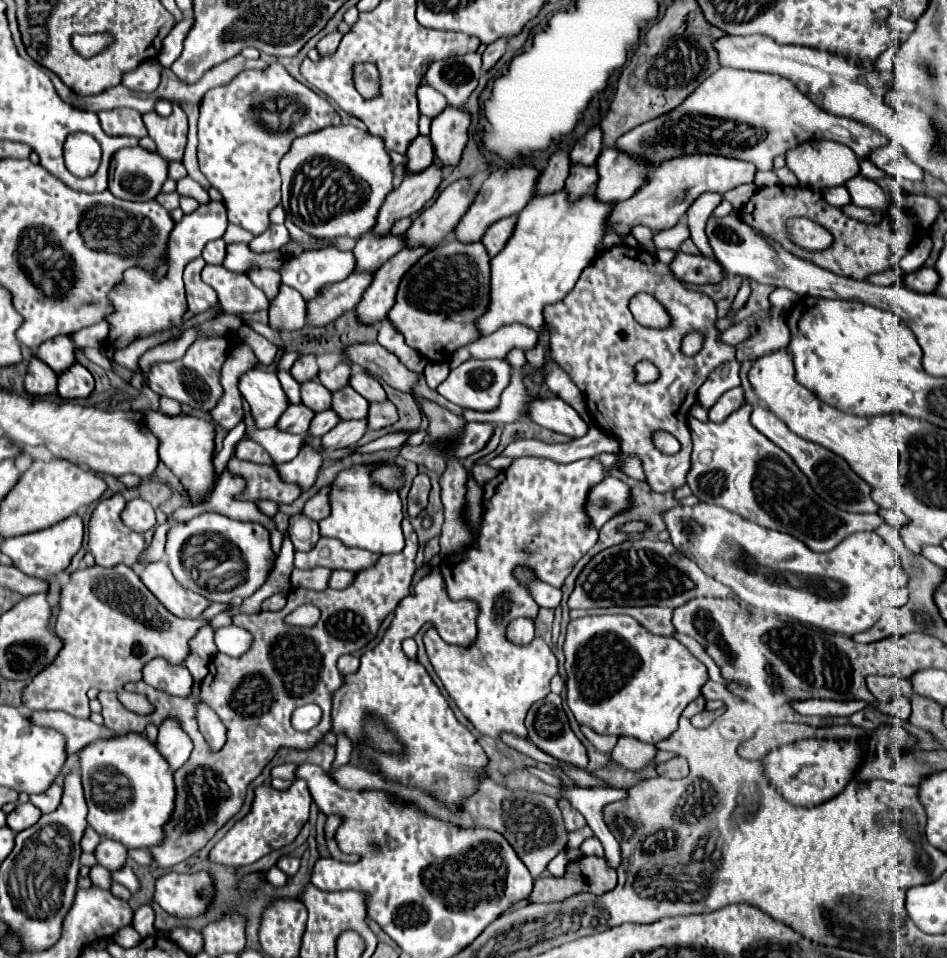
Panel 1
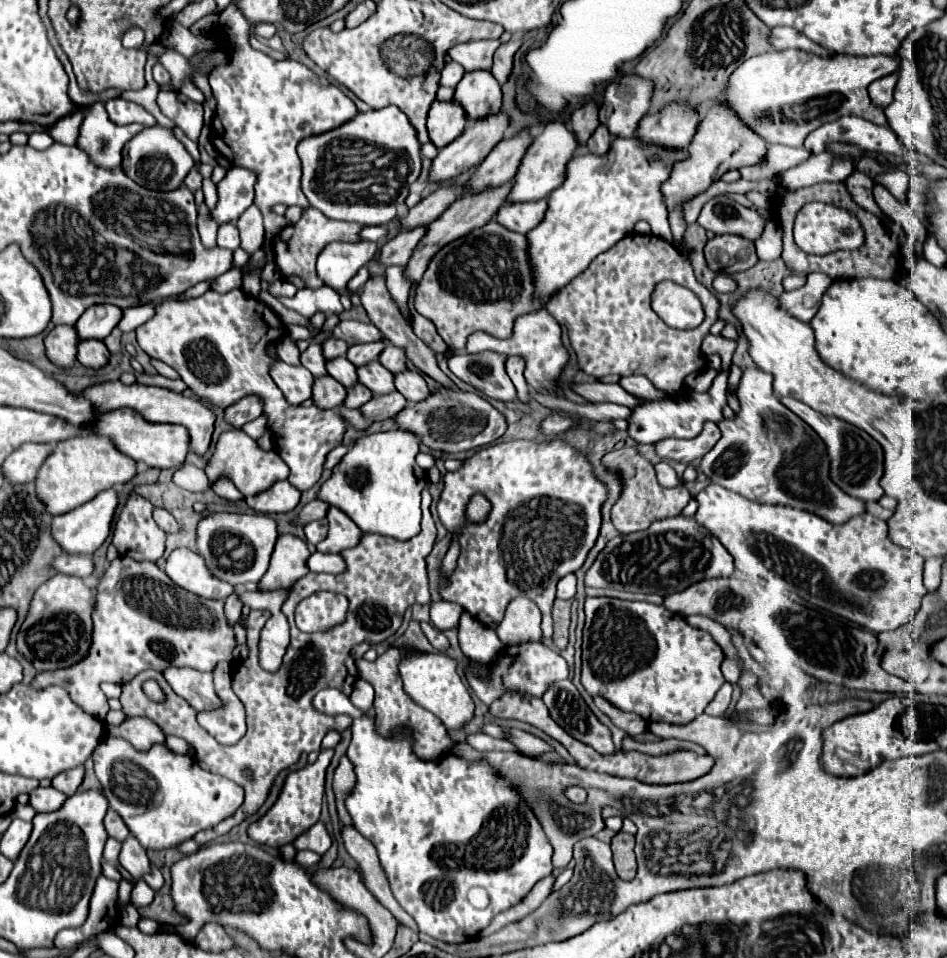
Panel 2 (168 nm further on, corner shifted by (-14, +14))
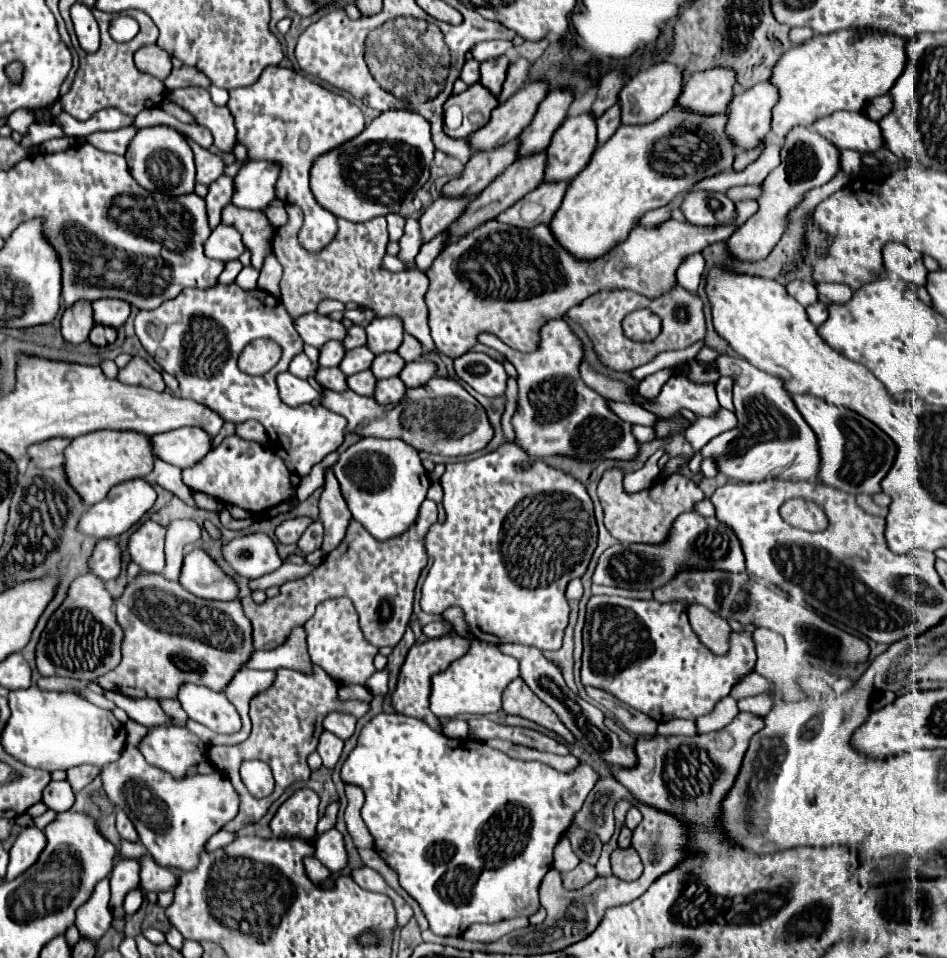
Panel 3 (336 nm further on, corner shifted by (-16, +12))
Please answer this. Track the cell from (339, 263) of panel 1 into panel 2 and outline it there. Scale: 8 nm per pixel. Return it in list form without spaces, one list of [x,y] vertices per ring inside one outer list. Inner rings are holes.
[[[332,242],[328,244],[318,256],[318,276],[340,293],[340,300],[344,309],[350,310],[352,303],[350,296],[345,292],[348,280],[368,264],[378,252],[376,242]]]

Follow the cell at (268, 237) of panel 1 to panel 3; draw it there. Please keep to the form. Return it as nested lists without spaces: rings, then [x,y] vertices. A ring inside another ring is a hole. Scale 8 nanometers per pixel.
[[[388,214],[388,234],[390,234],[390,240],[398,242],[402,238],[402,230],[404,230],[404,218],[400,214]]]

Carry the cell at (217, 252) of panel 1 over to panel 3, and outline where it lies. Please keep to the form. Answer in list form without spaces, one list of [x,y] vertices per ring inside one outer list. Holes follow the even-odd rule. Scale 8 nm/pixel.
[[[218,224],[218,228],[212,230],[210,238],[204,244],[206,256],[222,262],[236,260],[244,250],[246,246],[242,242],[240,232],[234,226],[226,226],[226,224]]]

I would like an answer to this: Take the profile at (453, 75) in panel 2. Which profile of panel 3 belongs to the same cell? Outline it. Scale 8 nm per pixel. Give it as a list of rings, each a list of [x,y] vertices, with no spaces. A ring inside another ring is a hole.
[[[468,56],[468,60],[464,62],[464,66],[462,66],[462,70],[460,70],[460,80],[466,82],[468,86],[472,86],[472,84],[478,80],[478,66],[480,66],[480,64]]]

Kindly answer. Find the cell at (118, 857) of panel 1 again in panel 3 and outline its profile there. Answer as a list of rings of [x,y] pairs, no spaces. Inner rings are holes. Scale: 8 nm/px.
[[[148,854],[138,858],[140,862],[140,886],[146,892],[162,892],[176,886],[176,878],[160,864],[156,864]]]

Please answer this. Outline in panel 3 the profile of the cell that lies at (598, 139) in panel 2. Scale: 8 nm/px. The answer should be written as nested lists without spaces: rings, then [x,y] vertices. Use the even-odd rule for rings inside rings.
[[[618,104],[612,106],[610,110],[606,110],[600,118],[598,118],[598,144],[604,144],[620,126],[620,108]]]

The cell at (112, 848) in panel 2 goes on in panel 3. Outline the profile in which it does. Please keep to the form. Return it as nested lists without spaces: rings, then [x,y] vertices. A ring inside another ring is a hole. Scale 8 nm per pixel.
[[[122,840],[118,852],[120,852],[122,858],[140,858],[142,854],[146,854],[146,848],[142,844],[134,844],[134,842]]]

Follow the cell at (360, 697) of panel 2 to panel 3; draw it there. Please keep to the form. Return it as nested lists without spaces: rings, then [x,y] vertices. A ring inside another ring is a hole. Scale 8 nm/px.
[[[380,670],[380,672],[372,674],[372,676],[368,678],[366,686],[368,686],[368,692],[370,692],[372,696],[386,696],[386,694],[388,694],[388,672]]]

